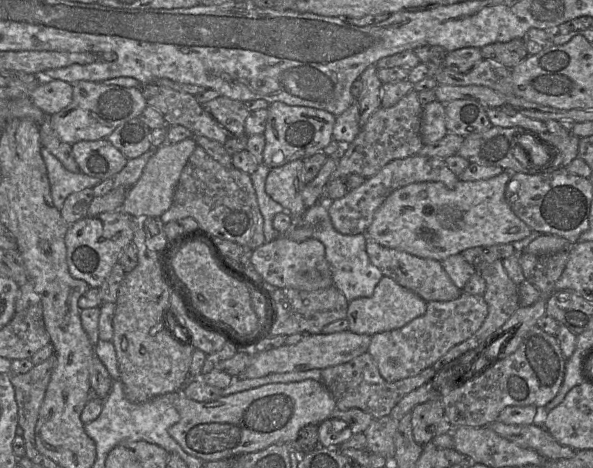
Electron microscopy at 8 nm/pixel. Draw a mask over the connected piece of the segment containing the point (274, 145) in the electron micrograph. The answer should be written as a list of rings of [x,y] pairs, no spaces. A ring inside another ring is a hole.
[[[283,102],[271,103],[268,112],[263,163],[270,169],[323,153],[324,148],[333,140],[336,116],[330,112],[306,106],[290,106]]]

